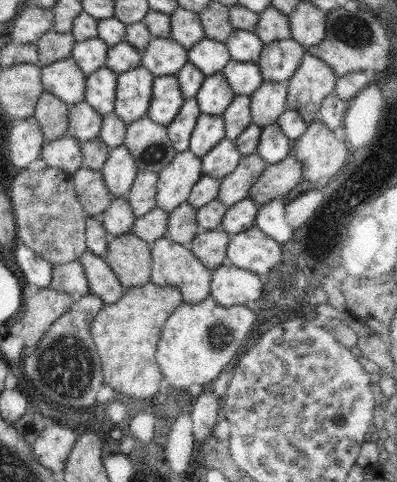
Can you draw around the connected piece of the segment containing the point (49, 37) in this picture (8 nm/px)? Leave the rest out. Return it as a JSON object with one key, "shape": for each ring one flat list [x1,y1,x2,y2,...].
{"shape":[[49,30,36,41,40,67,66,60,72,57,72,51,77,41,70,32]]}

